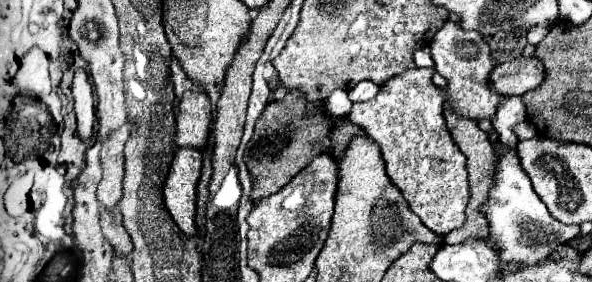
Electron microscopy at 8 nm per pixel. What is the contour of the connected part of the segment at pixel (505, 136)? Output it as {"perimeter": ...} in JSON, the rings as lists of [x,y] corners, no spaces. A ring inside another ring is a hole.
{"perimeter":[[[507,97],[507,101],[503,105],[497,107],[497,113],[492,119],[494,129],[501,135],[501,143],[509,149],[515,149],[519,139],[513,132],[513,127],[517,123],[526,120],[527,110],[523,105],[522,97]],[[501,119],[501,121],[499,121]]]}

